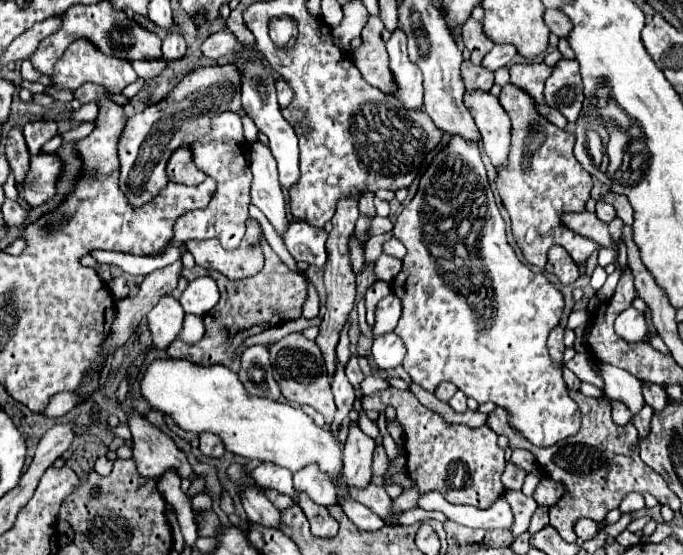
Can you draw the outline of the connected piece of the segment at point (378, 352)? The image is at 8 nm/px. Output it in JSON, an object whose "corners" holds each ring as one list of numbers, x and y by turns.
{"corners":[[388,333,388,335,382,335,382,337,374,339,372,353,374,353,374,361,382,369,394,369,394,367,402,365,406,349,404,349,404,343,398,335]]}

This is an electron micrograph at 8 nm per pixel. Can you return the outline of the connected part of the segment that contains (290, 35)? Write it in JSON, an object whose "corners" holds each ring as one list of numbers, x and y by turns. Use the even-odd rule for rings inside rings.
{"corners":[[280,17,280,19,270,21,270,37,280,47,290,47,296,39,296,33,298,33,296,23,292,23,288,17]]}

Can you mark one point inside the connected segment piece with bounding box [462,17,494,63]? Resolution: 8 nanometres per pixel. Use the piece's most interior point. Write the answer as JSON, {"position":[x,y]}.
{"position":[472,37]}

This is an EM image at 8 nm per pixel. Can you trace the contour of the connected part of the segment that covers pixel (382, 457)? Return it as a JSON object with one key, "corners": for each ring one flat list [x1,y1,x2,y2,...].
{"corners":[[382,445,376,447,374,451,374,463,372,463,372,471,374,475,386,475,386,467,388,467,388,457,386,457,386,451]]}

